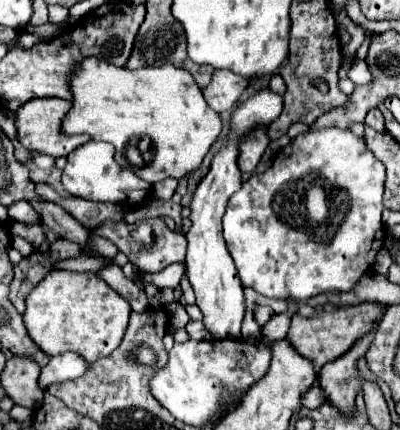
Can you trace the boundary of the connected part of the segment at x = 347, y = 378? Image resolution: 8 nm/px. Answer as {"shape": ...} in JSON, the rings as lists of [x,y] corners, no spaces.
{"shape":[[[382,314],[378,316],[374,328],[364,338],[360,338],[352,346],[352,350],[348,350],[344,356],[340,356],[334,362],[328,362],[320,370],[320,386],[322,386],[324,394],[326,394],[326,398],[346,414],[352,412],[354,398],[362,390],[360,384],[372,384],[372,382],[366,382],[364,378],[360,378],[356,362],[366,354],[368,346],[372,344],[374,332],[376,332],[376,326],[380,324],[380,320],[382,320]]]}

